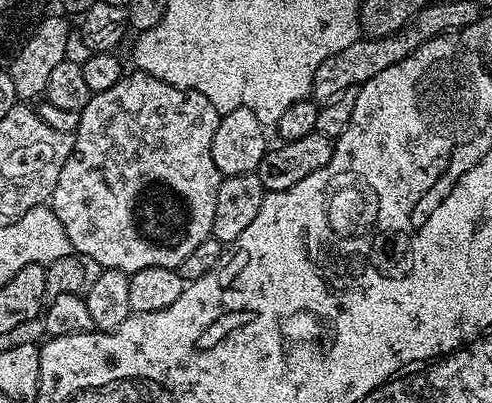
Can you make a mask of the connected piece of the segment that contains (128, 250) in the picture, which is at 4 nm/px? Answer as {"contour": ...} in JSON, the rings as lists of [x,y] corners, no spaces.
{"contour":[[[148,72],[127,73],[108,92],[91,94],[88,104],[81,110],[80,124],[72,134],[74,147],[60,168],[60,180],[56,180],[56,188],[52,199],[52,208],[56,212],[56,220],[64,224],[64,232],[68,232],[71,251],[82,258],[91,258],[100,264],[103,270],[119,270],[132,275],[140,272],[140,268],[176,268],[189,254],[204,244],[204,240],[212,235],[212,216],[216,216],[216,192],[224,175],[216,168],[212,160],[212,136],[216,136],[216,124],[220,117],[218,109],[195,90],[181,90],[164,80],[156,80]]]}

